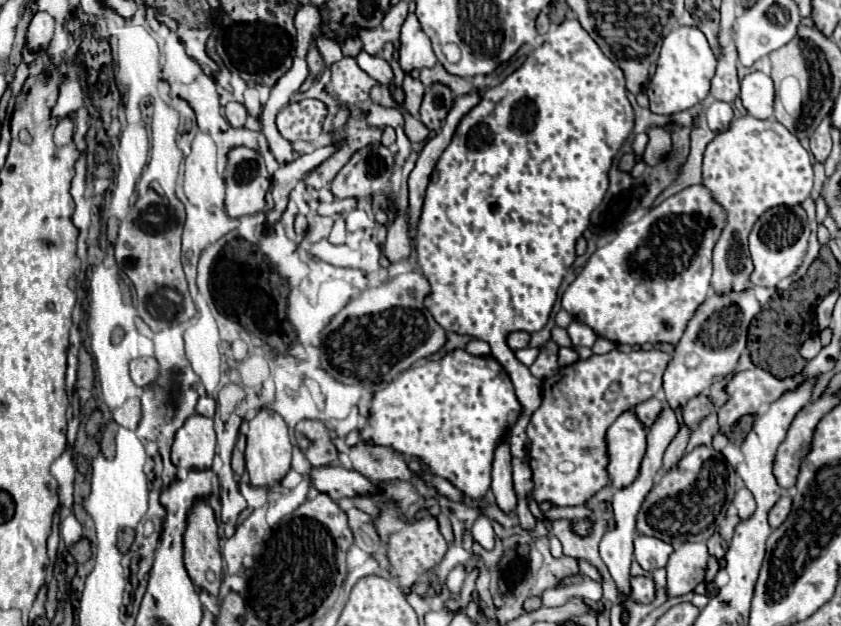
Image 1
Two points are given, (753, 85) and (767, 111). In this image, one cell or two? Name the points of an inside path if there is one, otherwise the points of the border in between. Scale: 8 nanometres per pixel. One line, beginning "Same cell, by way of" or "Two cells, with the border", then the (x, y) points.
Same cell, by way of (756, 99)

